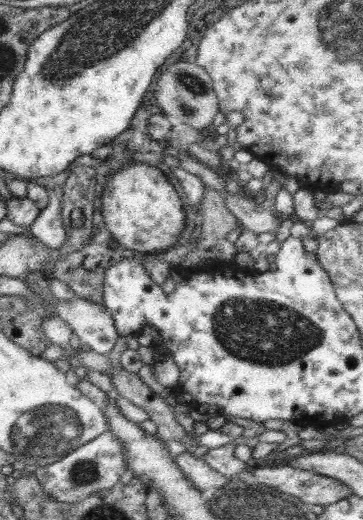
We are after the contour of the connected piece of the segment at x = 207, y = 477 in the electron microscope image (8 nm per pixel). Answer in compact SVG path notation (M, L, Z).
M182 453L180 456L175 457L174 461L200 492L208 489L220 489L229 482L228 478L216 472L216 470L209 464L206 464L200 457Z

